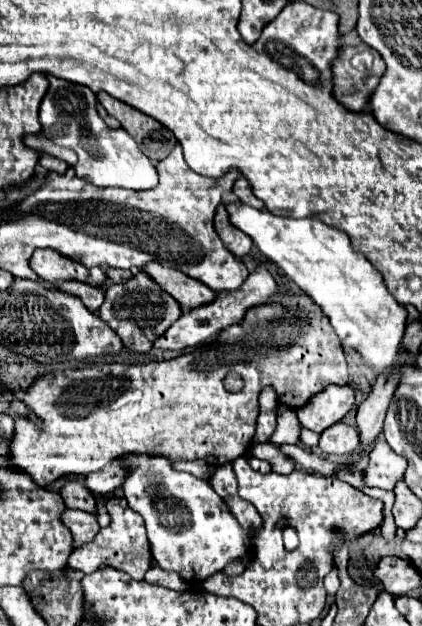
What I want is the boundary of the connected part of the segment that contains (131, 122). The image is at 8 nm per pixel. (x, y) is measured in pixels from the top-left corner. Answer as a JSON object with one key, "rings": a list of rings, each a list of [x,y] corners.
{"rings":[[[99,92],[97,100],[135,138],[135,142],[147,154],[147,158],[159,162],[159,160],[167,158],[169,152],[173,150],[173,146],[177,144],[177,138],[165,126],[155,122],[147,114],[133,110],[125,102],[121,102],[105,92]]]}

